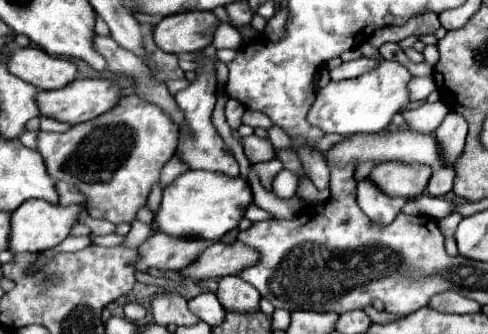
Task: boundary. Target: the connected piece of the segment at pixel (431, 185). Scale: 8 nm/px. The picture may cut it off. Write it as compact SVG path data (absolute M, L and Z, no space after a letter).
M441 167L441 169L437 169L437 171L431 175L429 183L427 183L429 195L433 195L433 197L443 197L445 193L451 191L453 179L455 179L453 167Z

